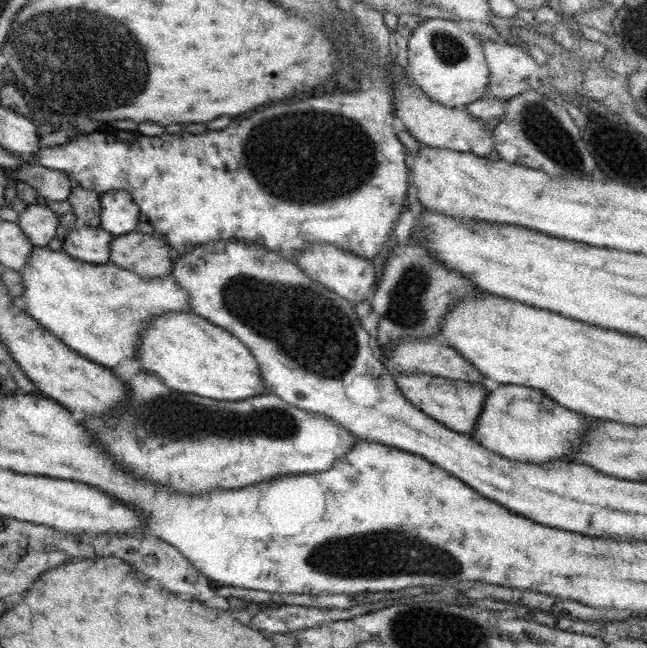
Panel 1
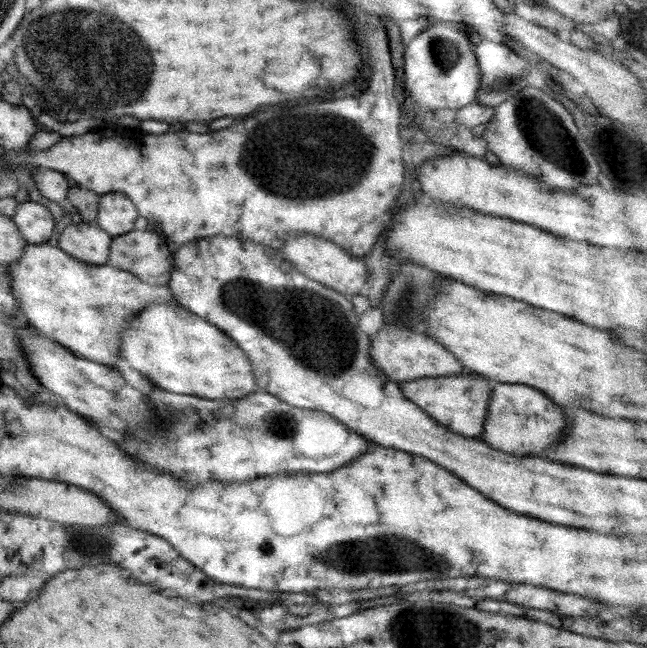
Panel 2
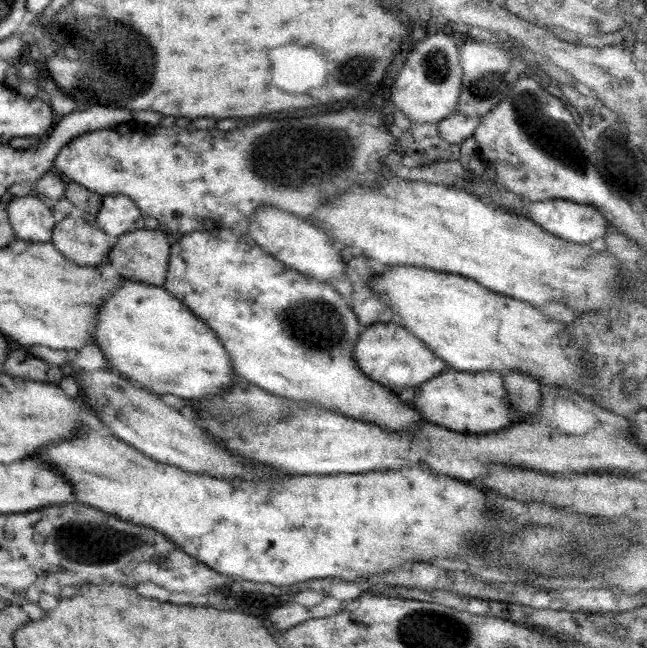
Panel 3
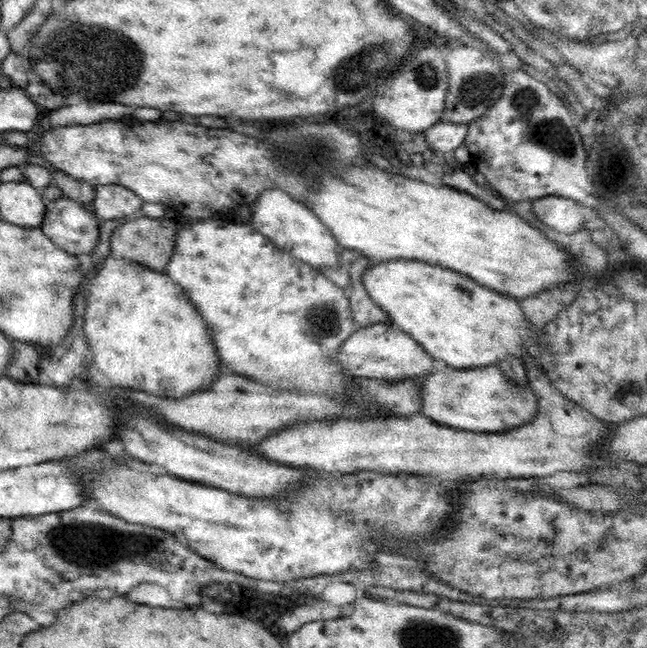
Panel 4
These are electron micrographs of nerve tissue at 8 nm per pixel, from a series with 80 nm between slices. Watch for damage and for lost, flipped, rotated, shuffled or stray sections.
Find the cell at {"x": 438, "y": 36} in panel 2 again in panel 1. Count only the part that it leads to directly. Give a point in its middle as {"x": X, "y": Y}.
{"x": 449, "y": 65}

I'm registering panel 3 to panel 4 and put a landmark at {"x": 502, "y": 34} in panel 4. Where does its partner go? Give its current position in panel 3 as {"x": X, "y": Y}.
{"x": 506, "y": 34}

